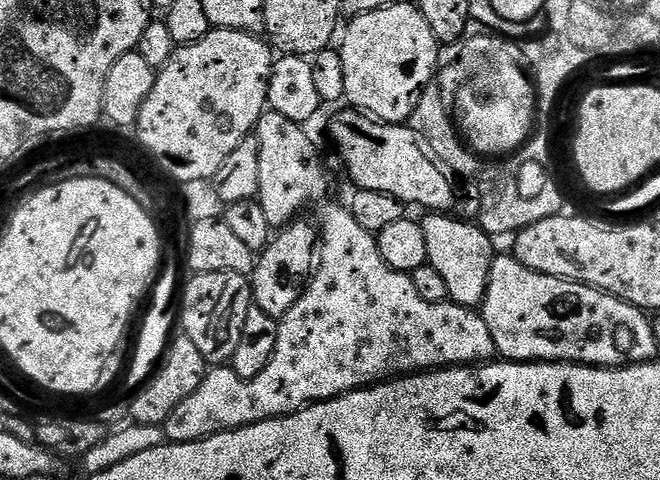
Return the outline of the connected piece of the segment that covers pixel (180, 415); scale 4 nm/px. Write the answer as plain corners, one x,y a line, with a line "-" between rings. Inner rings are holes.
340,204
326,205
318,228
322,233
318,263
307,281
308,289
305,287
301,291
298,302
294,302
291,310
280,320
278,346
274,346
270,366
266,366
266,370
253,380
235,379
228,366
213,367
206,374
202,386
198,386
198,390
183,400
170,418
166,418
162,425
165,441
174,444
198,442
219,432
233,432
263,420
289,416
309,404
333,400
336,396
371,388
398,376
442,368
479,366
497,359
494,338
483,315
471,308
463,308
461,304
426,302
426,298
414,290
409,273
396,272
386,266
386,258
378,254
375,235
362,230
345,205
344,208

